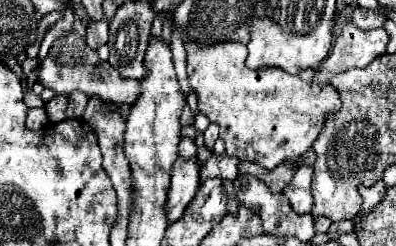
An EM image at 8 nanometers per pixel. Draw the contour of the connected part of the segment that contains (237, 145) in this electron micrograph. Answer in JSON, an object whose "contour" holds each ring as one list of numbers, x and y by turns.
{"contour":[[185,41,187,49,187,75,189,85,199,97,199,111,211,121,219,123,221,139,225,141,225,151,239,157,241,161,253,161,267,169,281,163,293,163,305,151,309,151,321,133,327,117,341,109,341,95,333,85,305,83,299,75,289,75,279,67,249,69,245,65,245,45,243,43,219,43,215,47,201,49,197,43]]}

